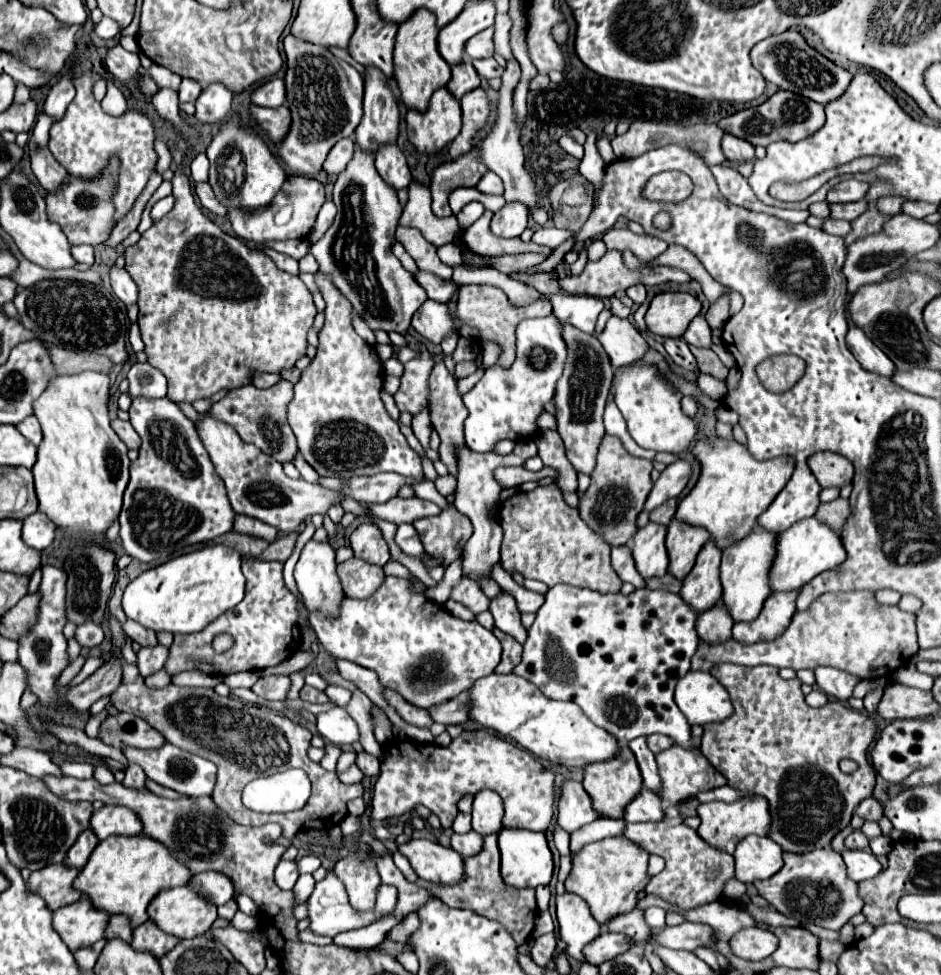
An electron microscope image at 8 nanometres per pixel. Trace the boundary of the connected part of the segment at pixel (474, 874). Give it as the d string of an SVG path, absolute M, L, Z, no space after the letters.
M498 832L496 834L488 834L484 838L484 846L482 846L482 850L478 854L464 858L464 876L462 876L460 882L442 886L442 884L432 884L428 880L418 878L416 884L422 886L422 888L426 888L430 894L438 896L442 902L446 902L452 908L470 908L470 910L486 916L486 918L498 920L512 934L512 938L516 940L516 944L528 942L528 936L534 930L534 918L536 918L534 890L532 888L522 888L522 890L510 888L500 878L500 866L498 866Z

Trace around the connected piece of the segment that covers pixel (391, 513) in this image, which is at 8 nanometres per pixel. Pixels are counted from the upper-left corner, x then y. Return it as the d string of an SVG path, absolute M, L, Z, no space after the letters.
M400 496L388 500L386 504L380 506L368 506L376 516L380 516L382 520L394 522L394 524L402 524L402 522L414 522L420 518L428 518L428 516L438 516L442 510L428 500L420 500L420 498L410 498L404 500Z

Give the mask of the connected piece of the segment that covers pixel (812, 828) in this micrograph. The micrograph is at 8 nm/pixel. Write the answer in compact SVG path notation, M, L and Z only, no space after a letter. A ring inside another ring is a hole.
M718 664L712 668L712 676L728 690L734 706L732 718L704 726L704 736L700 742L700 752L708 762L728 778L728 784L742 790L764 796L770 804L772 814L772 834L770 838L778 842L786 852L808 852L814 848L824 848L832 838L850 824L854 808L868 796L872 796L876 772L868 762L868 746L876 738L876 722L840 702L828 702L822 708L810 708L804 702L800 690L800 680L778 678L778 668L768 665L756 667ZM850 758L858 764L858 770L844 774L838 762Z

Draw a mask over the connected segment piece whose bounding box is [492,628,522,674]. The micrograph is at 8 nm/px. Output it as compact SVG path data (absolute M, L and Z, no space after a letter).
M492 628L492 634L500 640L502 644L502 660L500 664L496 666L496 674L508 674L512 672L512 666L516 666L516 662L520 662L520 650L522 650L522 644L516 642L510 634L504 634L502 630L498 628Z

